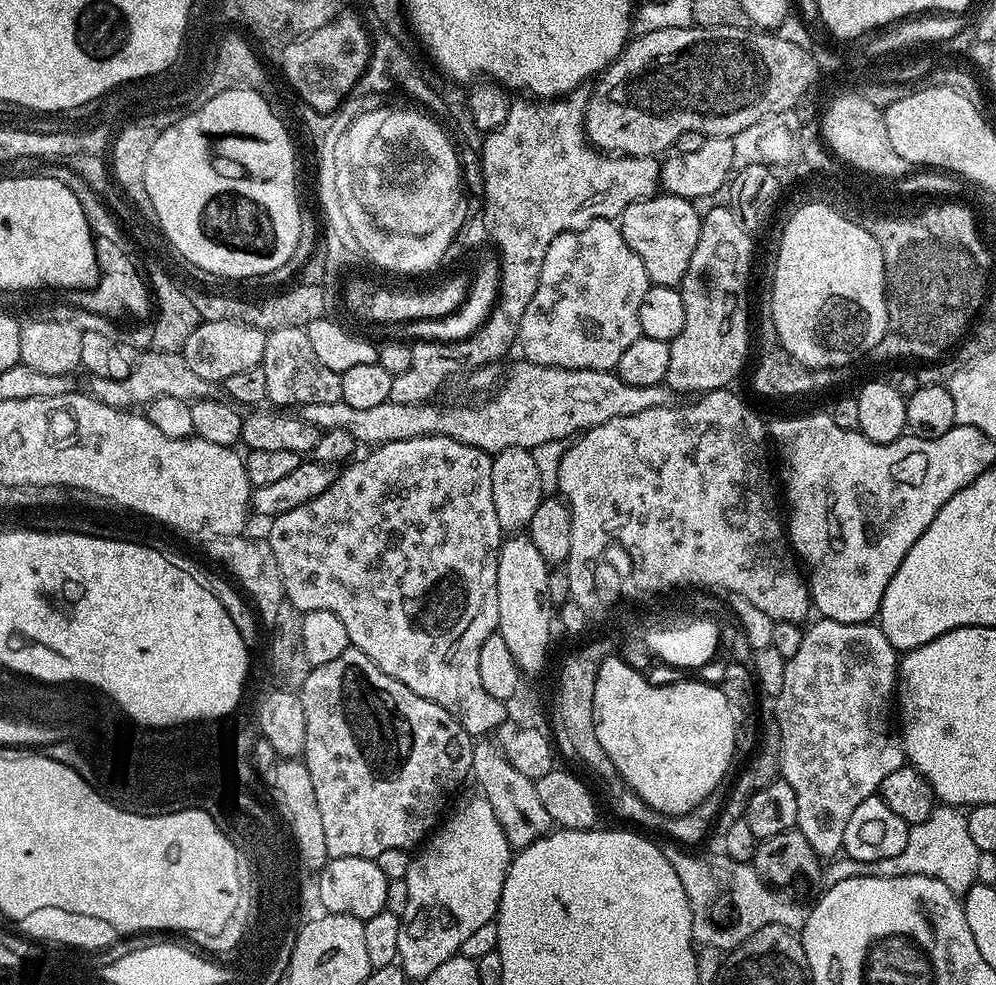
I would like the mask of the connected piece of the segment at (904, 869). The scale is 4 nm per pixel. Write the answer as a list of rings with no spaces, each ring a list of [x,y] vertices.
[[[936,806],[926,821],[909,827],[908,841],[902,854],[867,862],[868,868],[864,868],[864,872],[873,872],[875,876],[925,876],[942,882],[954,893],[963,894],[978,883],[980,853],[970,838],[967,815],[952,806]]]

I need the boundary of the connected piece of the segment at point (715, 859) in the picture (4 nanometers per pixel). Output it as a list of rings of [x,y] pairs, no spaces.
[[[675,843],[661,847],[661,852],[674,867],[690,902],[693,941],[700,946],[732,951],[744,944],[763,926],[781,925],[795,932],[803,931],[808,920],[807,907],[802,907],[764,883],[753,865],[734,862],[722,852],[694,858],[684,854]]]

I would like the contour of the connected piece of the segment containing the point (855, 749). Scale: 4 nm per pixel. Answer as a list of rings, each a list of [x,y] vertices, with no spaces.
[[[817,619],[817,624],[809,623],[804,628],[804,638],[802,646],[798,646],[795,653],[787,657],[785,662],[785,681],[782,683],[782,692],[774,697],[776,713],[774,719],[782,746],[780,747],[780,776],[794,789],[794,794],[798,798],[798,822],[796,828],[804,835],[806,842],[814,846],[814,850],[821,858],[832,858],[843,849],[844,835],[846,834],[846,822],[850,822],[850,814],[858,810],[858,806],[866,798],[877,795],[881,791],[881,784],[888,774],[898,771],[906,764],[904,755],[904,745],[892,737],[892,732],[888,729],[888,711],[894,708],[894,689],[898,684],[898,650],[886,638],[886,634],[875,623],[867,624],[847,624],[837,620]]]

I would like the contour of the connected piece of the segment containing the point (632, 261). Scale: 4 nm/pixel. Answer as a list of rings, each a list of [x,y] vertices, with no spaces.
[[[598,220],[580,228],[576,232],[563,232],[548,244],[541,261],[540,281],[537,292],[523,316],[518,320],[514,332],[517,346],[520,347],[521,361],[541,364],[543,368],[591,368],[599,365],[604,347],[620,332],[620,327],[634,316],[633,305],[647,288],[649,281],[638,276],[638,261],[626,247],[620,229],[612,220]]]

